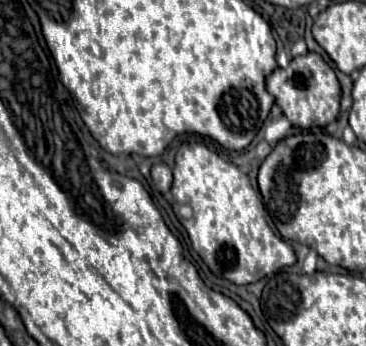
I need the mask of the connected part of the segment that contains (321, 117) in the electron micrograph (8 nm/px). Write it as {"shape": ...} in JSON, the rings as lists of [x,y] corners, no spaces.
{"shape":[[[315,52],[293,58],[287,70],[277,68],[267,78],[267,90],[275,96],[275,104],[283,110],[287,120],[295,126],[301,126],[301,128],[309,128],[311,124],[327,126],[329,122],[337,120],[341,84],[337,80],[333,68]]]}

